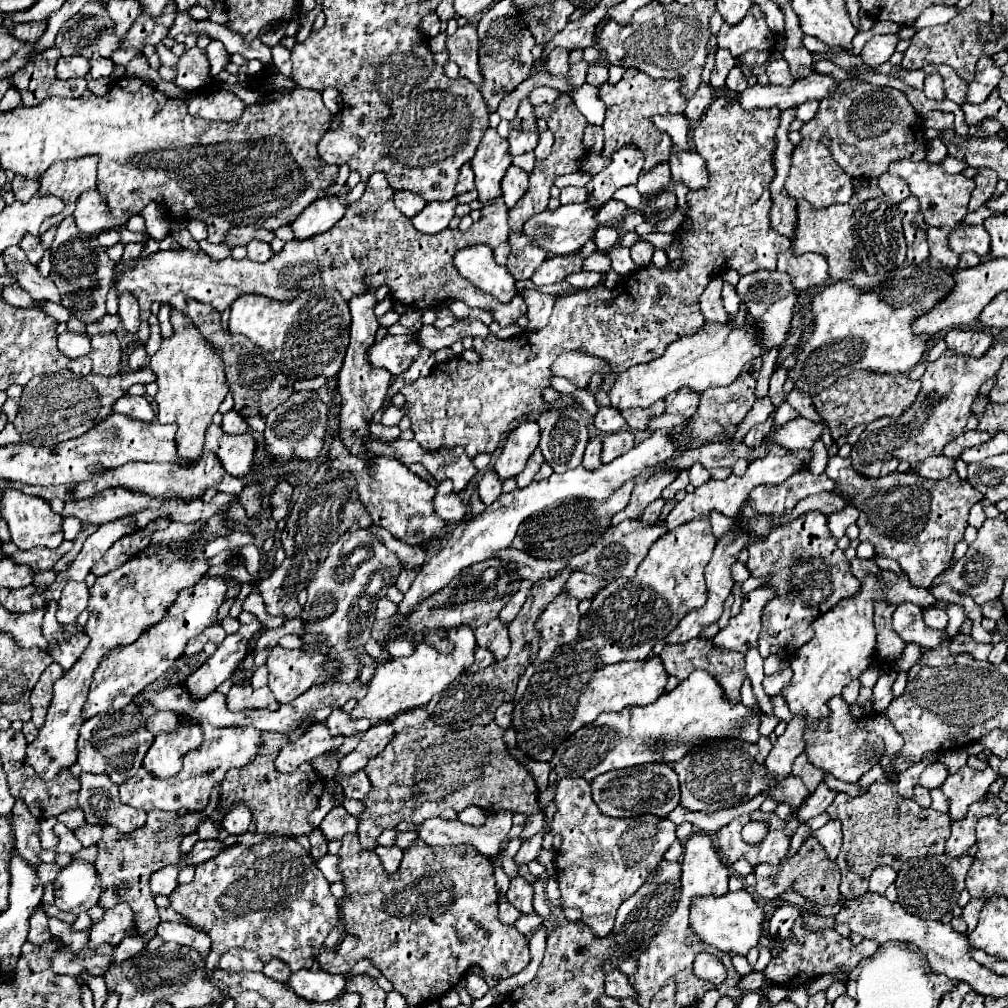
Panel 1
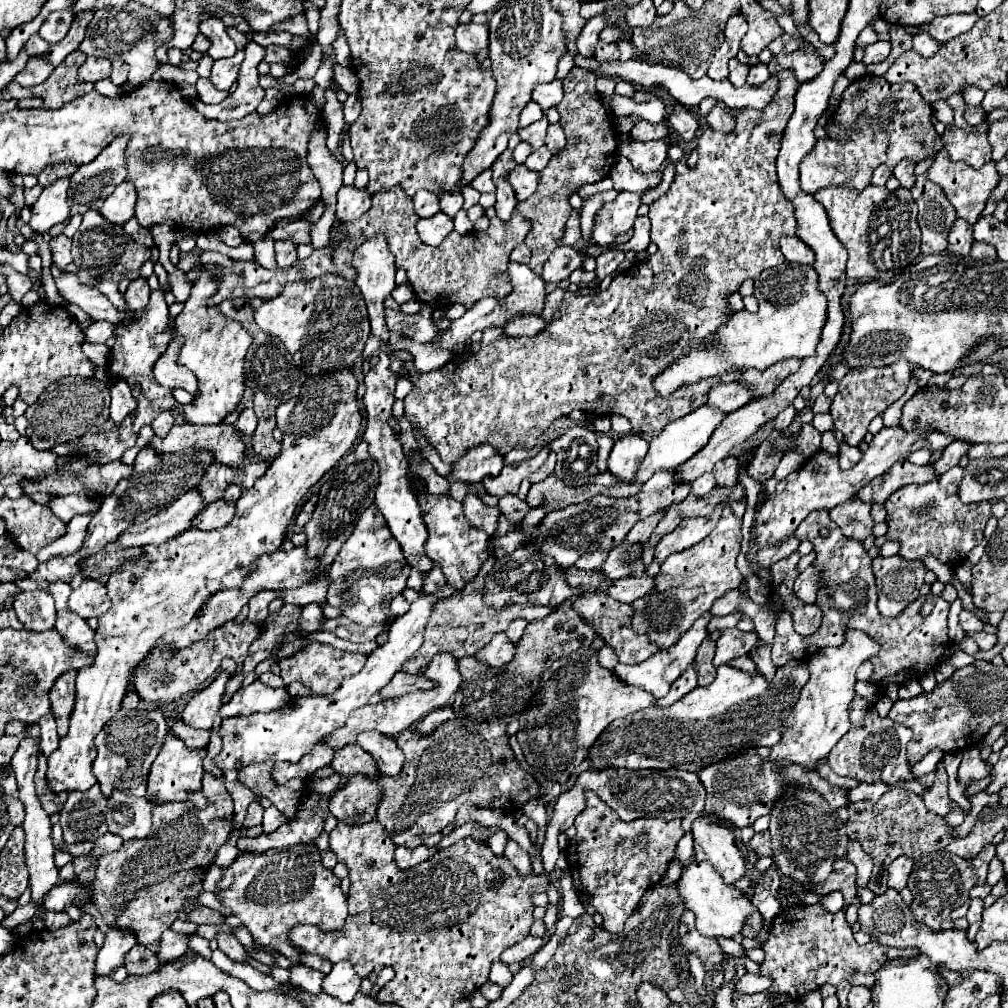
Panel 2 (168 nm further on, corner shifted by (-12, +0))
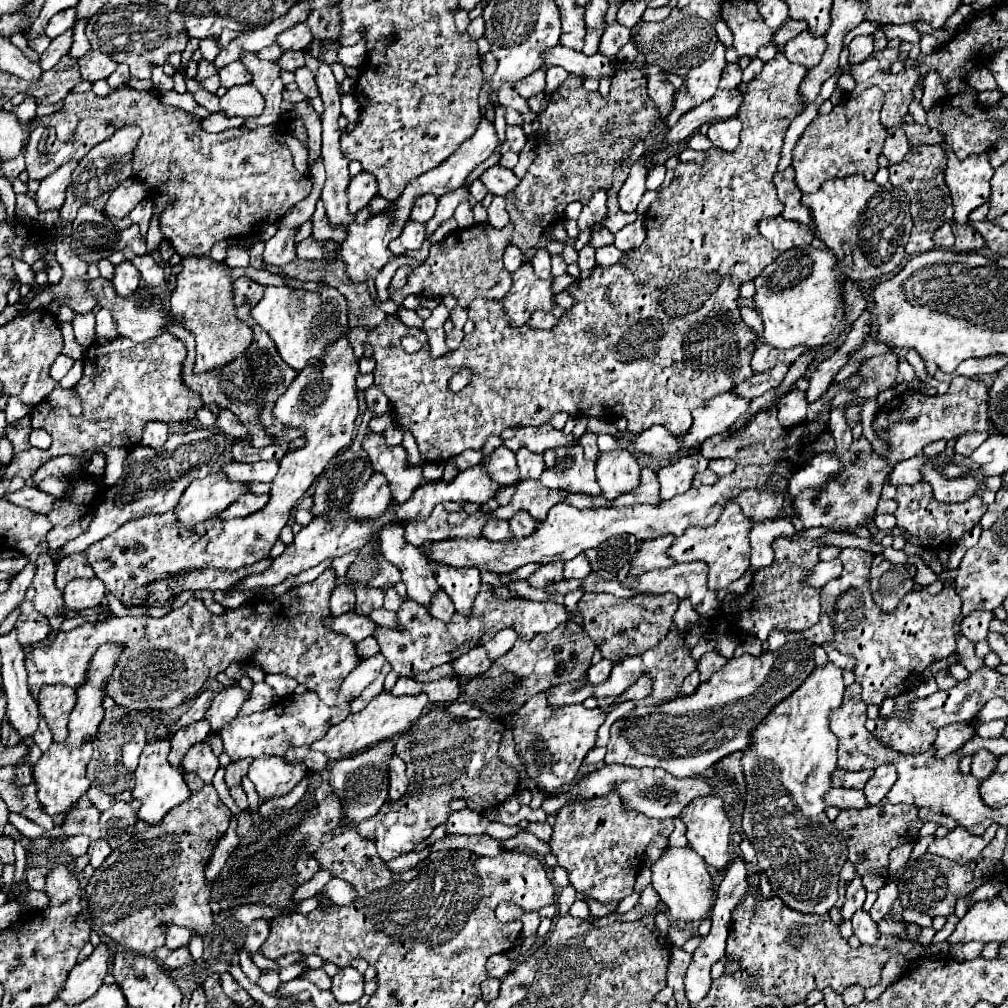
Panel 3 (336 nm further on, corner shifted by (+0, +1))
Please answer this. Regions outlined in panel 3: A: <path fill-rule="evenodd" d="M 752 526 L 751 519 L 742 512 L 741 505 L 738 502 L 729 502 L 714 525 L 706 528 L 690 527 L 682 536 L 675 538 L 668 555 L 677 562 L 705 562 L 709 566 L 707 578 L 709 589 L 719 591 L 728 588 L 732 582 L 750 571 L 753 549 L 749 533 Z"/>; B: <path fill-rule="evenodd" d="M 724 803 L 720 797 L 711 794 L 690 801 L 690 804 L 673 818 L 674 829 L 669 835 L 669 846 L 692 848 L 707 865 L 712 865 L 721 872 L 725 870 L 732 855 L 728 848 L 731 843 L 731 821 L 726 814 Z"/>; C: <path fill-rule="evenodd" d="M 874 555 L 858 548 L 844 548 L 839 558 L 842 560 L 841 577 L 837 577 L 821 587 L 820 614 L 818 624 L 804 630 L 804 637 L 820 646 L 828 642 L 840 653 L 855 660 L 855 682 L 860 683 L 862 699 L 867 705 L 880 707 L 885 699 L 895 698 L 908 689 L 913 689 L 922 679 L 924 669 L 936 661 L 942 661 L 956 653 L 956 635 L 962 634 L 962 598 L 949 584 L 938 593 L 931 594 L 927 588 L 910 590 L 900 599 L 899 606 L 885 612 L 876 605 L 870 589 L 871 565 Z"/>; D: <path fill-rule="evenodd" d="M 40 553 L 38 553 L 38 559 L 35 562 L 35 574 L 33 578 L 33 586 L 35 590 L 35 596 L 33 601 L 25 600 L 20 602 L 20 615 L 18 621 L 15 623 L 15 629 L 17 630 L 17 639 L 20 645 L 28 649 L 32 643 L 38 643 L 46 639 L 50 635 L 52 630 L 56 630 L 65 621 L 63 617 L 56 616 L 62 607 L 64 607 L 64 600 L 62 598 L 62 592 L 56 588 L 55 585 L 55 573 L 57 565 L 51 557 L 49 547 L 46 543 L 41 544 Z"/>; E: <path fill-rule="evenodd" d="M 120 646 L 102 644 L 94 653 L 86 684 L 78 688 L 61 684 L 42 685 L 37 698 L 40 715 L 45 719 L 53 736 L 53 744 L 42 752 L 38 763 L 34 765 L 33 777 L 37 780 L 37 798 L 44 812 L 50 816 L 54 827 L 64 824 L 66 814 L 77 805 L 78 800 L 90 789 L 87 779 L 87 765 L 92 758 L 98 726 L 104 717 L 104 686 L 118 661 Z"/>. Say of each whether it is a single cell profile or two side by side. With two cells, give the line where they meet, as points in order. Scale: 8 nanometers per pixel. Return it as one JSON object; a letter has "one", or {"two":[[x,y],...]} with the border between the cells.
{"A":"one","B":{"two":[[677,818],[681,820],[685,827],[688,846]]},"C":"one","D":{"two":[[33,601],[33,605],[45,616],[52,629]]},"E":{"two":[[77,688],[75,691],[75,704],[68,716],[68,734],[61,742],[53,742]]}}

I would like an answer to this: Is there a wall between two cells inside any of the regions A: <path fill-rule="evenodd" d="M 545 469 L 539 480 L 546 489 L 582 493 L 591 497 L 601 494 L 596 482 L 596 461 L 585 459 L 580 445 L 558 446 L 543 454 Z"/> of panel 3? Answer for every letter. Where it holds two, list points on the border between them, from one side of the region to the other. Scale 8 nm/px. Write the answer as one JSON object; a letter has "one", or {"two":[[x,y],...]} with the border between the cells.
{"A":"one"}

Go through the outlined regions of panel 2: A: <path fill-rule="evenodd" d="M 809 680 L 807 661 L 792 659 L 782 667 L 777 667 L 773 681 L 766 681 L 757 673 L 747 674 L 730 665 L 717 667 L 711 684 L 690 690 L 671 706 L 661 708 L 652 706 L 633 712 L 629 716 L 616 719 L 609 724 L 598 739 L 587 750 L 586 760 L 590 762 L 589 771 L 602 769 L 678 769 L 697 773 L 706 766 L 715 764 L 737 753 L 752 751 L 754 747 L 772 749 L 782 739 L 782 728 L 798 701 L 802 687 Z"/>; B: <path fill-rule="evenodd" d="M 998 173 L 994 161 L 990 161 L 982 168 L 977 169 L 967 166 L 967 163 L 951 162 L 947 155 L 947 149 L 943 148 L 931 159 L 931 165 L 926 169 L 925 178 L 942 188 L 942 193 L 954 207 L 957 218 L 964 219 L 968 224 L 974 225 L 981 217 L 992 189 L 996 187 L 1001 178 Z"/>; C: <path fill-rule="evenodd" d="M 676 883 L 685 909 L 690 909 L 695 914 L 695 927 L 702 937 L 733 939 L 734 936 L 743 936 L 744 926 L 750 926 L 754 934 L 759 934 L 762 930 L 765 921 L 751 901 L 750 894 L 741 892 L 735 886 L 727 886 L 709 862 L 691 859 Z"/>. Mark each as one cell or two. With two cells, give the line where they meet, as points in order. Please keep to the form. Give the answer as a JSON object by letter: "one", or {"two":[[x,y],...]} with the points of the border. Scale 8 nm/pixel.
{"A":"one","B":"one","C":"one"}

